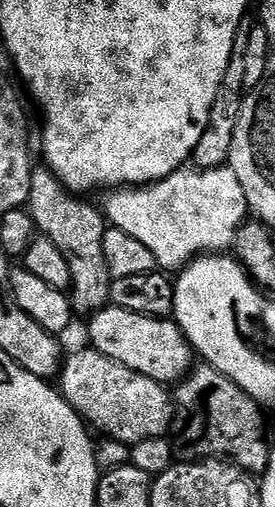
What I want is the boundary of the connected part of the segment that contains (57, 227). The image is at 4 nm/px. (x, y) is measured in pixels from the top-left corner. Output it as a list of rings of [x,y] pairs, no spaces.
[[[34,167],[27,210],[33,215],[33,225],[38,233],[51,238],[51,242],[59,246],[59,254],[67,258],[71,274],[67,295],[73,304],[74,313],[82,318],[92,316],[94,312],[110,303],[111,283],[107,258],[103,258],[103,234],[107,227],[105,214],[98,205],[96,208],[85,200],[88,199],[70,192],[49,167]]]

